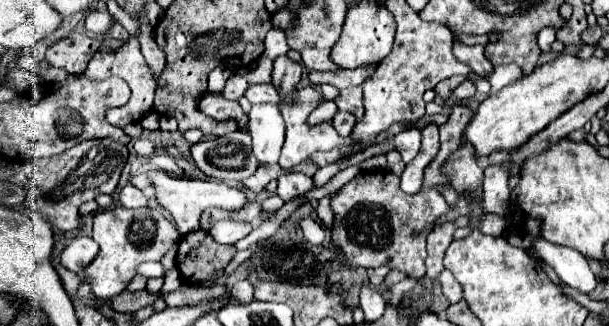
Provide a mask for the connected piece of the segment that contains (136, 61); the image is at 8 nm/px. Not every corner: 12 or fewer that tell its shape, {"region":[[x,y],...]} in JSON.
{"region":[[139,42],[115,52],[101,48],[85,76],[121,76],[131,98],[107,112],[107,122],[127,126],[153,108],[155,78]]}

